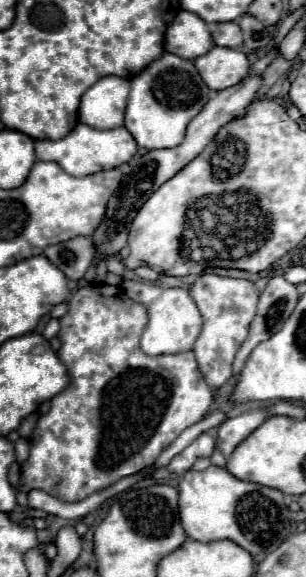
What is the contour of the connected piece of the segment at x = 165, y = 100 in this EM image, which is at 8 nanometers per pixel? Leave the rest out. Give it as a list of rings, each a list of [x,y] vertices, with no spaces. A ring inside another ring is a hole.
[[[165,53],[145,71],[141,71],[141,75],[133,77],[125,109],[125,129],[143,149],[177,147],[185,137],[189,121],[203,109],[207,101],[209,87],[199,77],[193,61],[181,59],[173,53]]]

